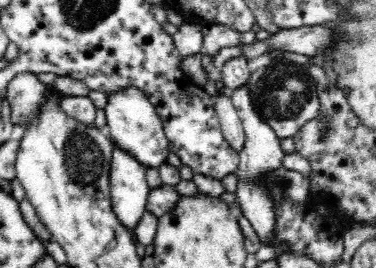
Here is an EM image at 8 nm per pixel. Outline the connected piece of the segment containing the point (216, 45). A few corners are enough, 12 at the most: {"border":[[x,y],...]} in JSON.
{"border":[[215,25],[203,32],[203,55],[255,41],[256,28],[240,33]]}

